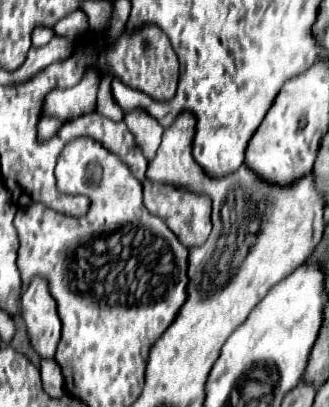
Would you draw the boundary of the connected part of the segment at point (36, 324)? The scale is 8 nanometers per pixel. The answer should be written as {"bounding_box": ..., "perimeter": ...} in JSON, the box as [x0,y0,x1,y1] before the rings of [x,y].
{"bounding_box":[21,279,61,359],"perimeter":[[[31,279],[21,297],[21,309],[33,349],[39,353],[39,357],[53,359],[57,343],[61,339],[61,319],[57,315],[57,303],[51,297],[45,279]]]}

